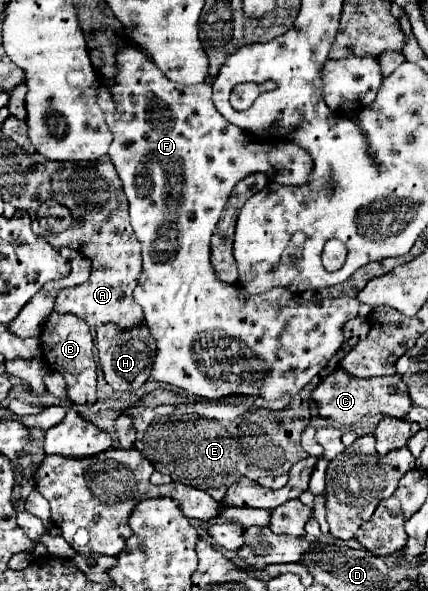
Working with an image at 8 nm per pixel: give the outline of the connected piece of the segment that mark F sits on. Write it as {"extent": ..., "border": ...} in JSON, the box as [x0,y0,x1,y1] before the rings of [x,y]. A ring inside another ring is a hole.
{"extent":[98,46,360,402],"border":[[[132,46],[118,52],[116,84],[102,80],[98,104],[114,136],[108,156],[122,180],[130,204],[130,222],[142,244],[142,272],[138,274],[134,300],[142,306],[144,322],[156,340],[150,376],[182,390],[188,398],[210,402],[226,396],[262,396],[266,400],[278,400],[284,394],[296,396],[336,356],[344,342],[342,326],[358,316],[360,301],[342,296],[306,302],[299,294],[280,288],[250,296],[242,288],[220,284],[210,266],[210,238],[232,188],[240,180],[250,172],[264,172],[274,182],[300,186],[312,172],[308,152],[282,140],[248,138],[216,108],[188,108],[188,86],[170,82],[154,62]]]}

